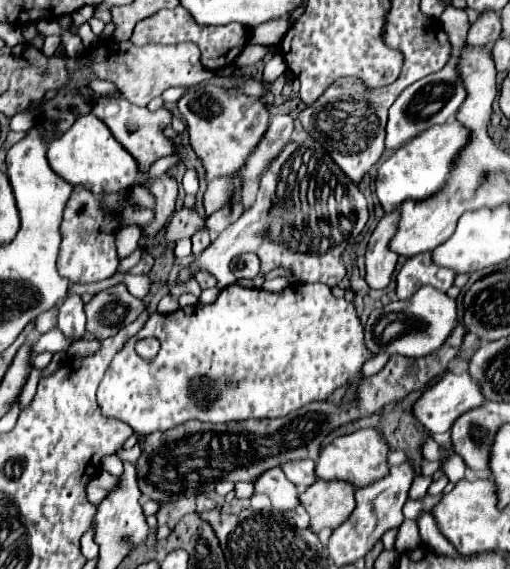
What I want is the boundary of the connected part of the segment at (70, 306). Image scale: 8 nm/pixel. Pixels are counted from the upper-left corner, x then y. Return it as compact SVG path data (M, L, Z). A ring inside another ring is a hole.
M71 293L65 303L59 307L59 325L65 335L81 337L85 333L85 311L81 295Z

